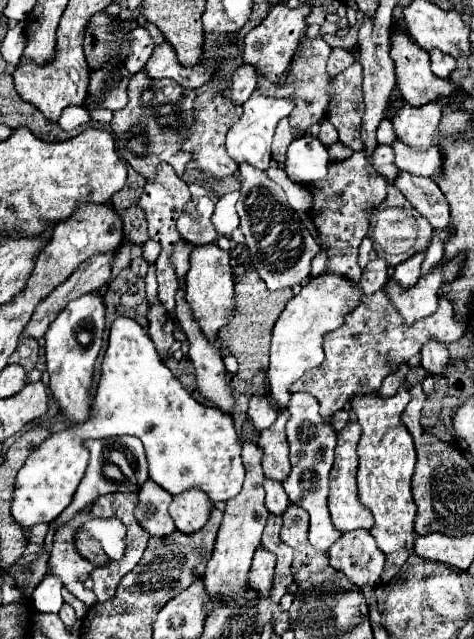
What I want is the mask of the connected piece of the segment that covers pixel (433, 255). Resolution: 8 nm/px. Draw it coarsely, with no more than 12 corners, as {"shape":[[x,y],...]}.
{"shape":[[450,228],[436,230],[422,262],[422,276],[444,258]]}

